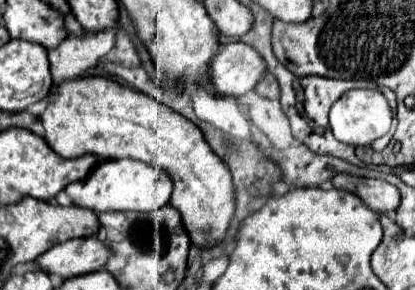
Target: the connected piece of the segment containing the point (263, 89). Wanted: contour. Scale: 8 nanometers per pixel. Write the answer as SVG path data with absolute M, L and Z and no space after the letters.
M267 73L263 77L263 81L255 87L255 91L261 95L261 97L267 97L267 99L279 99L279 83L275 79L275 75Z

